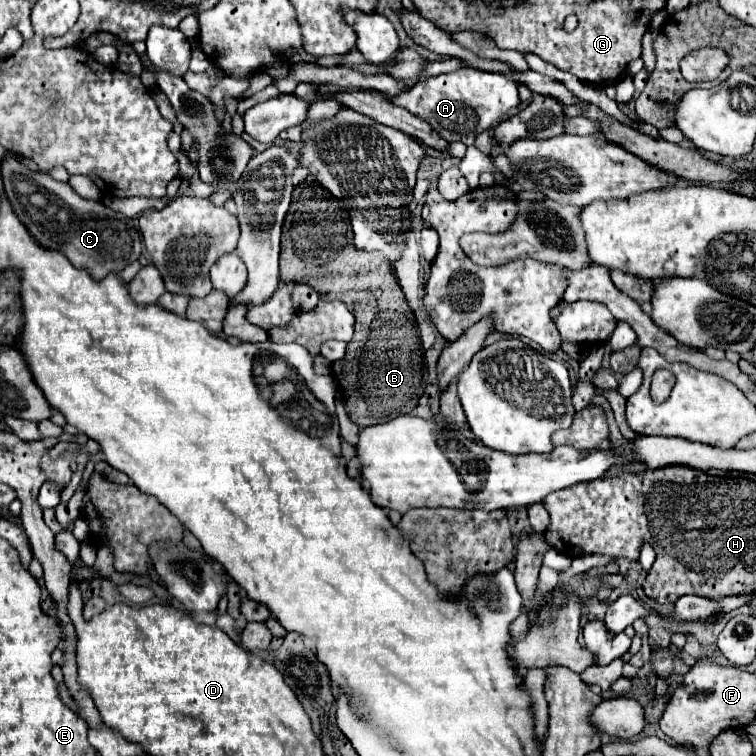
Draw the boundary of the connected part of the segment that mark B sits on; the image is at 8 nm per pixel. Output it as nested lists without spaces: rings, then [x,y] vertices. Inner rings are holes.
[[[318,183],[296,187],[282,227],[280,277],[282,281],[306,283],[330,299],[340,299],[354,313],[354,337],[344,359],[332,363],[332,377],[342,391],[350,419],[358,427],[366,427],[410,413],[418,405],[424,393],[424,349],[414,311],[390,263],[380,251],[354,247],[348,219],[348,211],[342,209],[342,203],[330,197]],[[382,313],[402,313],[402,317],[378,317]]]

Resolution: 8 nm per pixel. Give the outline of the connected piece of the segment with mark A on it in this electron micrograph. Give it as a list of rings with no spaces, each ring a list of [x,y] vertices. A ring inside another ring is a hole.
[[[462,67],[452,73],[430,77],[428,81],[416,83],[412,89],[394,97],[380,93],[376,89],[366,89],[366,91],[370,95],[382,95],[392,105],[404,107],[412,115],[424,119],[446,141],[462,141],[464,145],[472,145],[478,133],[492,129],[504,113],[518,107],[520,103],[518,85],[508,75],[488,73],[474,67]]]

